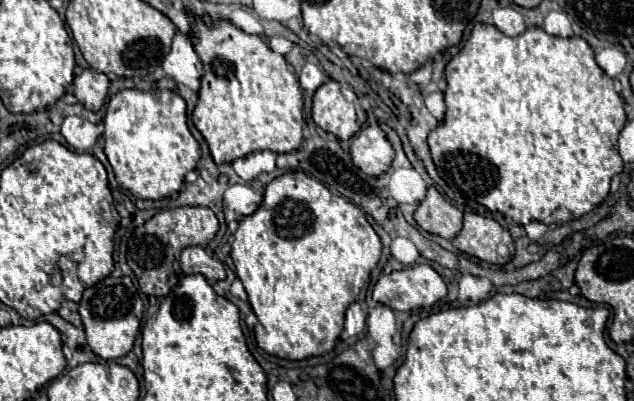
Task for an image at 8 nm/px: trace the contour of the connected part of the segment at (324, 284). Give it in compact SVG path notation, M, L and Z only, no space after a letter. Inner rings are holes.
M288 171L282 177L276 177L266 185L264 201L258 211L240 221L230 253L236 275L258 317L258 325L254 327L258 347L290 361L330 353L344 329L344 311L370 279L370 271L378 265L380 251L380 237L354 203L332 195L320 181L302 171Z

